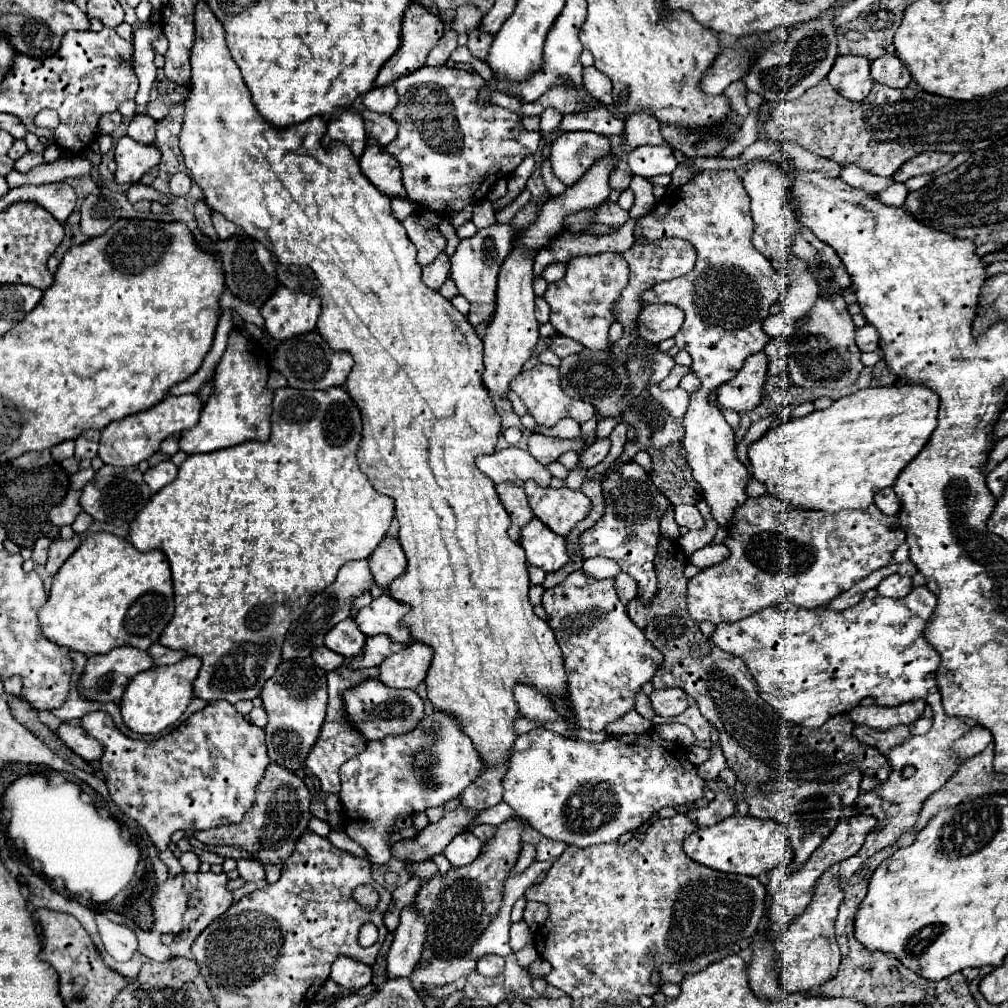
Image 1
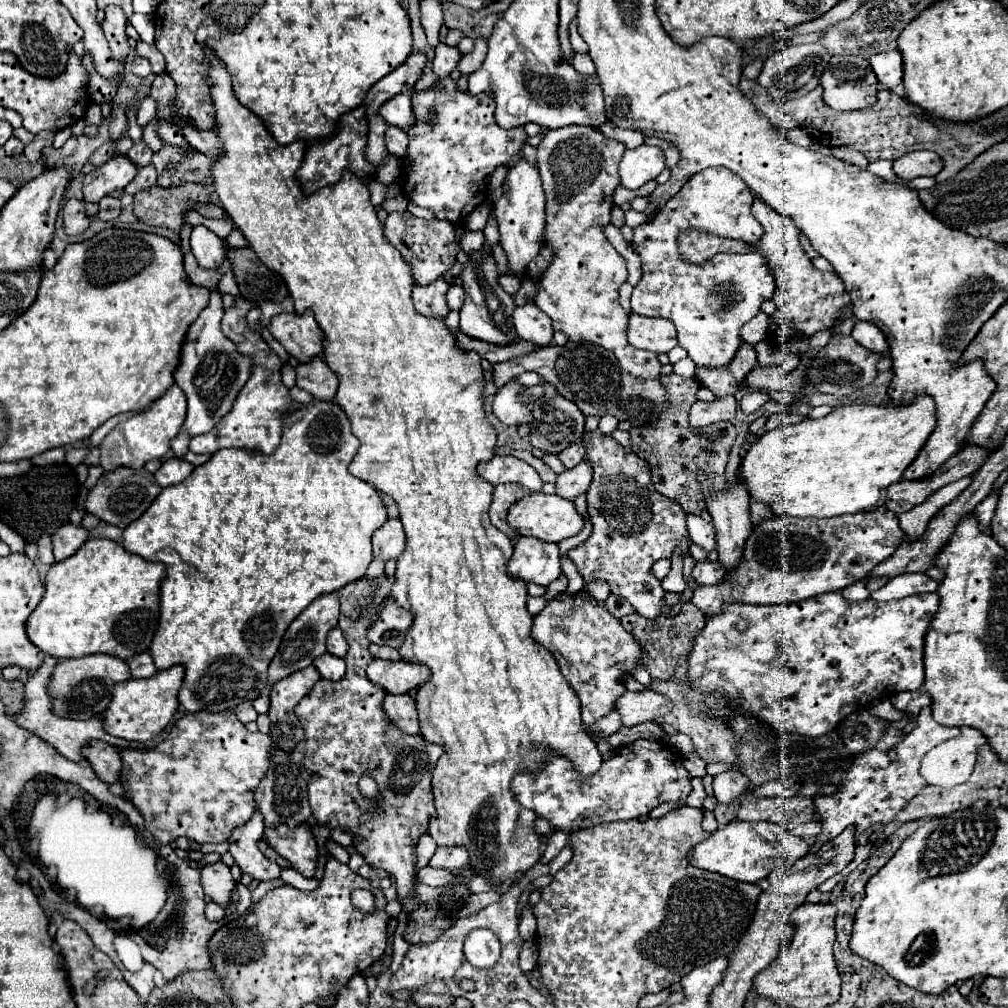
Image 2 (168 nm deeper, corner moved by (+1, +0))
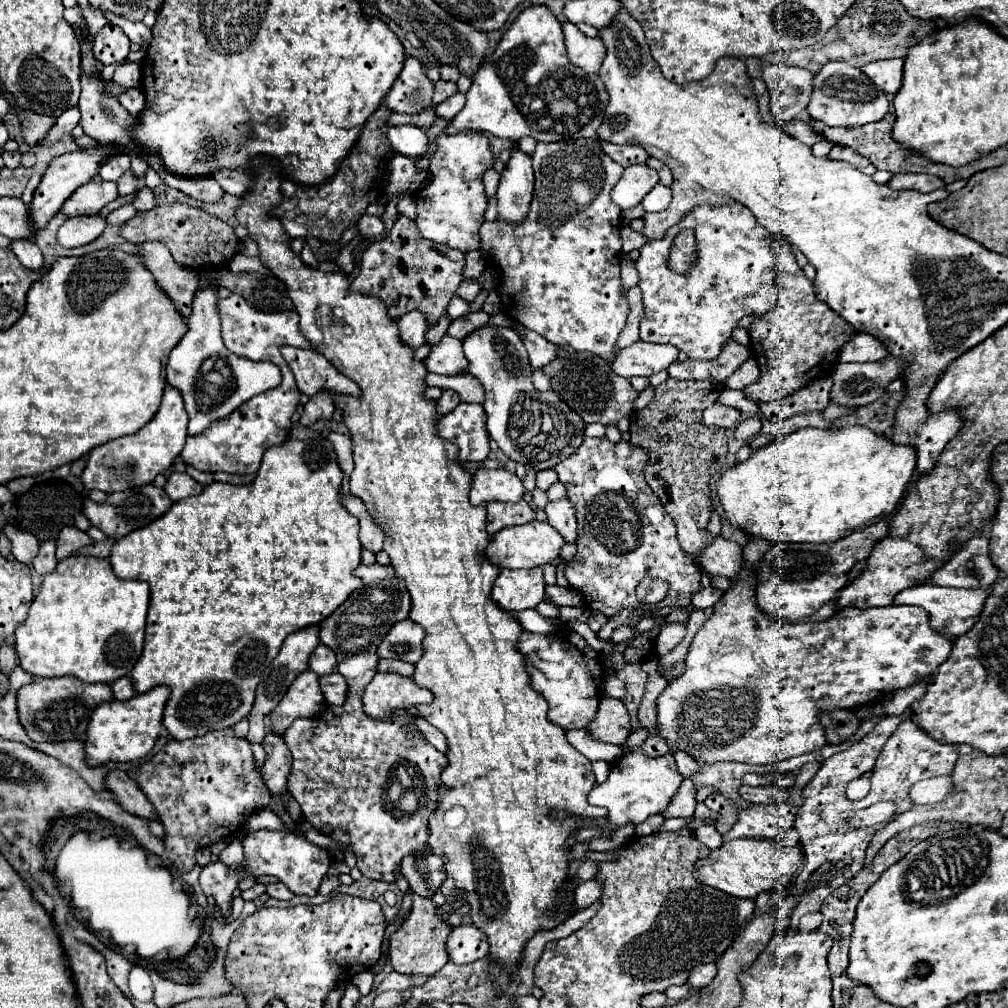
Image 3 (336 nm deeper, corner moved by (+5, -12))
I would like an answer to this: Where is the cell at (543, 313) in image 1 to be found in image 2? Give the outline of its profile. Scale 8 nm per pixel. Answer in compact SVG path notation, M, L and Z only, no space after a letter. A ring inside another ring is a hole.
M524 304L514 308L514 326L522 340L532 342L536 346L550 346L552 344L552 320L534 304Z

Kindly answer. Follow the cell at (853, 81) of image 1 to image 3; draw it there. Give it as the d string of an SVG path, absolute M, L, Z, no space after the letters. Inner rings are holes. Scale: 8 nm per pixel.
M828 62L814 76L812 100L806 110L814 120L824 122L826 126L862 126L882 120L888 112L888 98L872 84L872 80L864 76L862 70L850 66L848 62Z

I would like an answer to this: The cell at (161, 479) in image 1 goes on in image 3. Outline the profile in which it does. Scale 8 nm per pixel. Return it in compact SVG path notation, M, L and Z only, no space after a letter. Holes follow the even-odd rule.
M172 472L166 480L164 492L168 494L168 498L172 502L188 498L188 496L196 496L202 492L202 484L198 484L194 478L190 478L186 472Z

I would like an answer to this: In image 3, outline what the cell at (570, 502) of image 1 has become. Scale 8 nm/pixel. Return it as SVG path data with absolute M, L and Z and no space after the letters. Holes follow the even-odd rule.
M532 520L528 524L510 526L494 534L492 544L488 548L488 558L494 560L500 568L534 568L534 566L544 566L554 558L558 558L564 544L566 540L554 526L550 526L548 522Z

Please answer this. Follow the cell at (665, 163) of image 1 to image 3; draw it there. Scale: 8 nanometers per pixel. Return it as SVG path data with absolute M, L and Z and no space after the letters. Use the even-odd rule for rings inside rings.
M632 164L624 168L620 182L612 190L612 200L624 210L634 208L658 184L658 172L646 164Z

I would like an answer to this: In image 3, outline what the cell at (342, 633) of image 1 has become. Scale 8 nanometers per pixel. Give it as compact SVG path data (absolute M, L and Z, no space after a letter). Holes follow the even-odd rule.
M318 644L318 648L310 656L310 670L314 670L316 674L332 674L336 670L336 664L336 654L324 644Z

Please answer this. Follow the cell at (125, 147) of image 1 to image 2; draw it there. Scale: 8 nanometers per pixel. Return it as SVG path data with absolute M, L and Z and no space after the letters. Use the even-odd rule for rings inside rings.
M122 154L114 156L112 160L108 160L106 164L94 168L90 174L84 176L84 182L82 182L84 200L100 202L104 196L116 190L124 190L124 186L132 182L136 172L138 168L134 168L134 164L130 164L126 156Z

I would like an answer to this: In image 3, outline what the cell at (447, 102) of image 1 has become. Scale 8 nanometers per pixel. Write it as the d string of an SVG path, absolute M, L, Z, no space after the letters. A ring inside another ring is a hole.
M464 130L458 134L442 132L436 138L436 150L428 160L430 182L426 184L426 190L418 190L412 194L418 206L416 226L420 234L432 242L440 242L462 252L476 250L480 246L478 232L484 222L484 210L488 204L482 174L494 168L496 162L490 140L484 132L478 130Z

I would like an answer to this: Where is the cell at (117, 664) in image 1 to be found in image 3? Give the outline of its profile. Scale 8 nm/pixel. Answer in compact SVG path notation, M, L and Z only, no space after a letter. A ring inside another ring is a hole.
M74 676L36 678L18 692L18 712L28 736L36 742L46 740L84 740L90 716L102 702L114 700L110 684L86 684Z

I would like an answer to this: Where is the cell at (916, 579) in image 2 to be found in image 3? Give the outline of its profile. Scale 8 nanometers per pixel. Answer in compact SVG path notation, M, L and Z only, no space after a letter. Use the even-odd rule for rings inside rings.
M926 582L898 592L892 604L914 604L924 608L930 614L932 628L938 628L938 632L946 632L946 634L950 632L950 640L954 640L954 636L960 636L962 632L968 632L974 626L974 620L978 618L978 608L982 608L982 600L986 600L986 590L940 588Z

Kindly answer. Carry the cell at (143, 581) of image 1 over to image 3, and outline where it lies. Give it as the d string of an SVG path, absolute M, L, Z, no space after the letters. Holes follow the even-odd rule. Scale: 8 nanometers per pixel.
M76 554L58 562L56 570L44 576L26 622L16 628L16 654L20 666L32 676L52 678L70 674L84 682L110 684L122 676L128 676L142 656L148 600L150 588L146 582L118 578L112 570L112 564L104 558Z

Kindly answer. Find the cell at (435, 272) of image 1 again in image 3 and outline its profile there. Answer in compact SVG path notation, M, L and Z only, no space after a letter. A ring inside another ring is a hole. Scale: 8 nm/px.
M406 312L400 320L398 320L398 326L400 326L400 338L410 344L412 348L418 348L424 344L424 336L426 332L430 330L430 324L426 320L426 314L422 312Z

